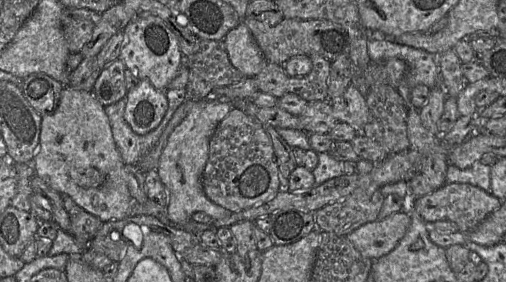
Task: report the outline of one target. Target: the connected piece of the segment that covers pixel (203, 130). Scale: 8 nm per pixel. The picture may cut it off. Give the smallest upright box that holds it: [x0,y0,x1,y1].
[156,97,233,226]

